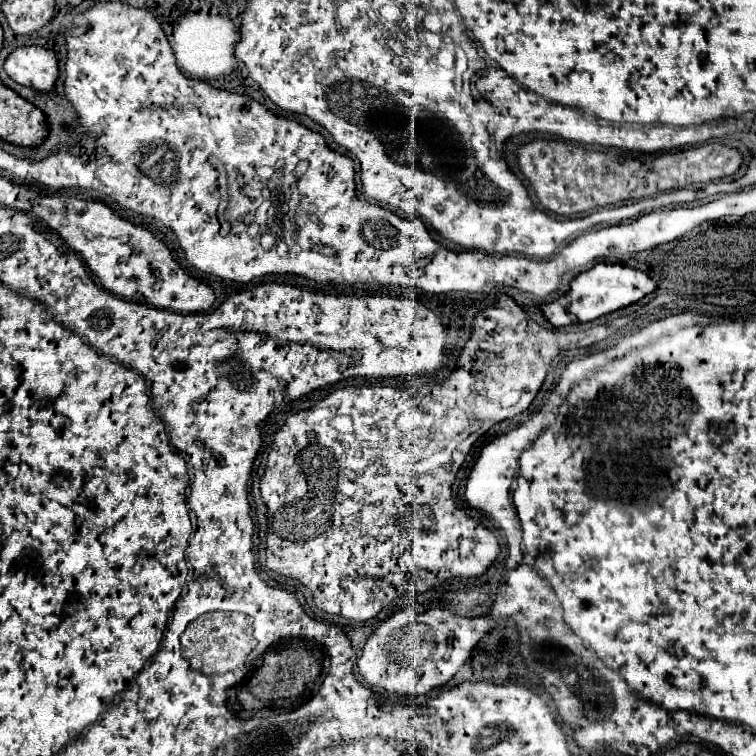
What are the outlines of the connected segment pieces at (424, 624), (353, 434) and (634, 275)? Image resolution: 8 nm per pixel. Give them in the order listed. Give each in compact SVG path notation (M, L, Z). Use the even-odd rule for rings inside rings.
M406 608L382 622L366 640L358 660L358 672L362 680L374 688L398 696L424 698L434 688L452 680L458 668L470 658L472 648L478 642L478 632L476 618L462 618L440 608L424 614L414 614L414 610Z
M496 294L494 306L490 306L484 312L478 312L474 316L472 336L466 342L466 346L462 348L458 362L454 366L454 372L446 380L434 384L432 388L424 388L424 386L406 386L406 388L381 385L349 386L342 388L342 390L334 390L332 394L328 394L324 400L316 402L308 410L292 414L286 420L286 424L274 434L272 446L268 450L266 472L260 480L260 494L266 504L266 520L268 520L268 532L266 532L266 566L268 566L268 570L302 582L312 592L314 604L320 610L324 610L328 614L338 614L338 616L344 616L344 618L350 618L356 622L366 622L366 620L374 618L386 604L394 602L396 598L404 596L406 592L412 592L412 590L426 592L428 588L434 586L436 578L448 580L448 578L478 578L478 576L482 576L496 562L496 558L500 554L498 540L476 518L470 518L468 514L464 514L462 510L456 508L456 504L452 500L452 478L450 480L446 478L446 466L460 466L464 462L464 458L470 450L468 438L462 438L462 430L466 426L480 420L484 430L488 430L492 424L502 422L506 418L512 418L514 414L520 414L522 410L526 410L530 406L530 402L536 398L536 394L542 386L542 380L544 380L546 370L552 360L552 352L556 352L556 354L560 352L560 346L556 344L556 334L552 330L540 328L510 296ZM510 368L516 368L516 376L510 376ZM506 392L518 394L518 400L512 404L512 408L500 406L500 396ZM408 562L412 562L418 568L418 572L412 572L412 580L408 578Z
M596 264L588 272L578 274L570 282L570 290L564 296L560 296L554 302L540 304L540 310L552 326L568 326L568 324L578 324L578 322L590 322L590 320L596 320L604 314L618 310L618 308L630 306L632 302L654 292L654 288L656 288L654 280L648 274L644 274L642 270L622 266L622 264Z

